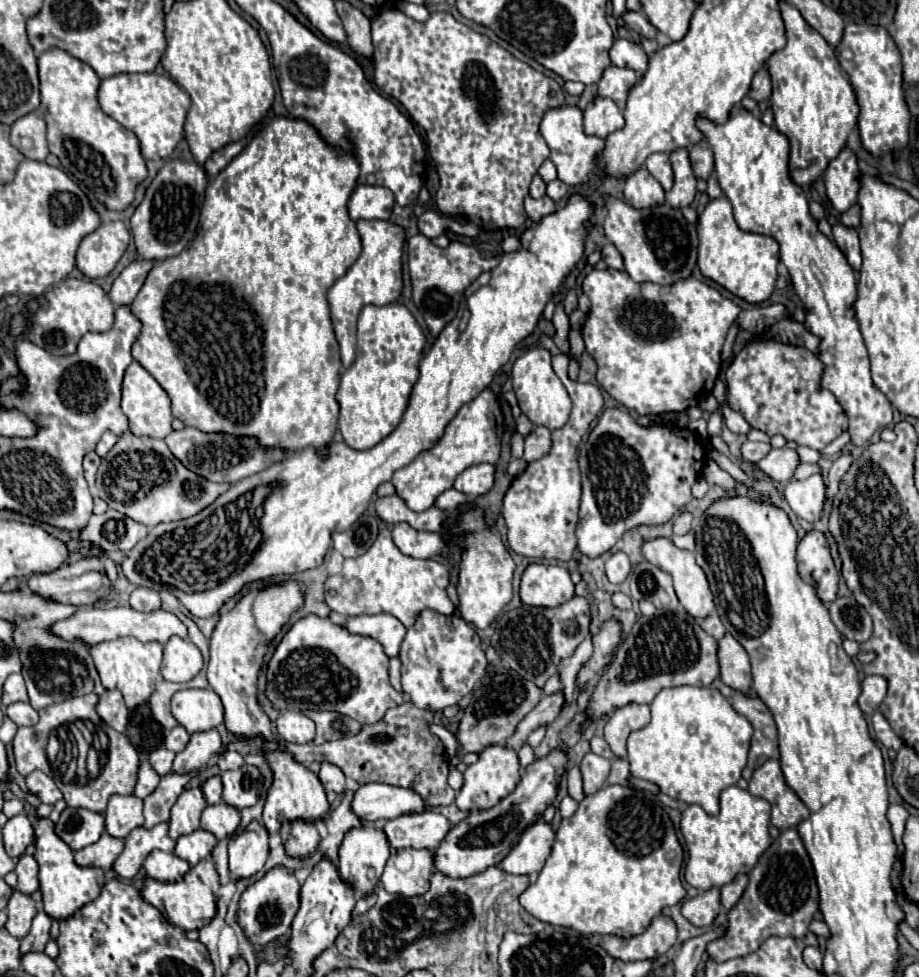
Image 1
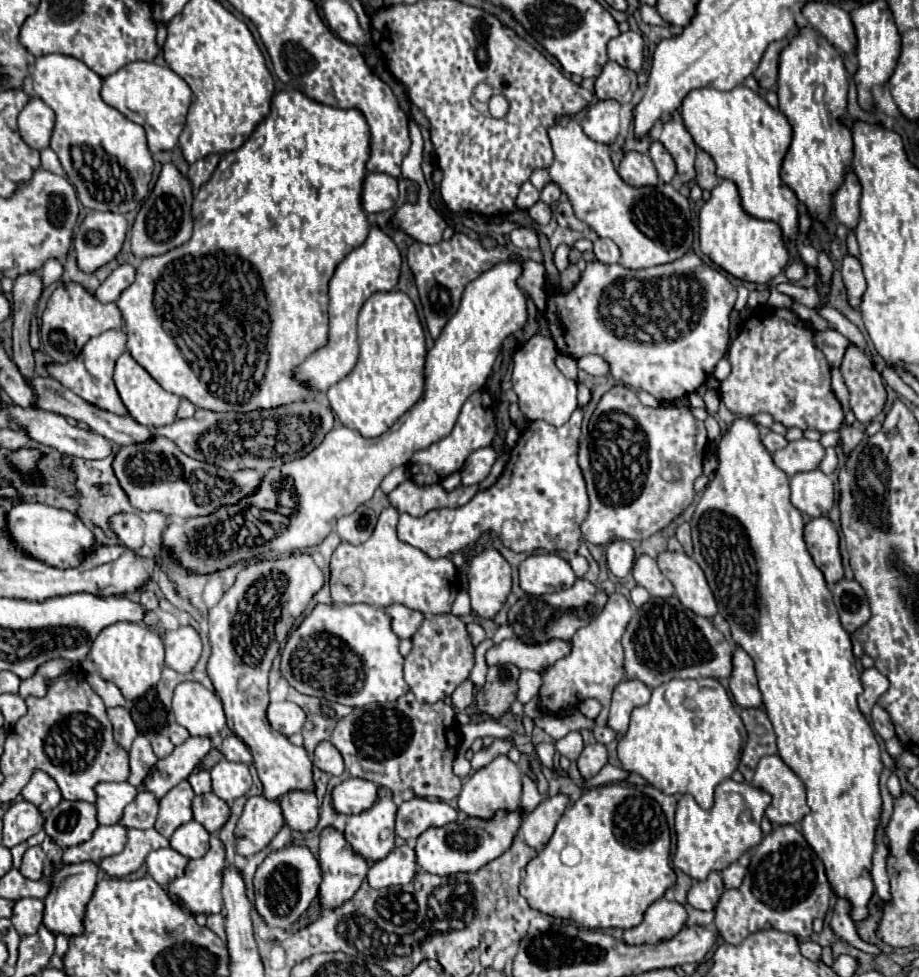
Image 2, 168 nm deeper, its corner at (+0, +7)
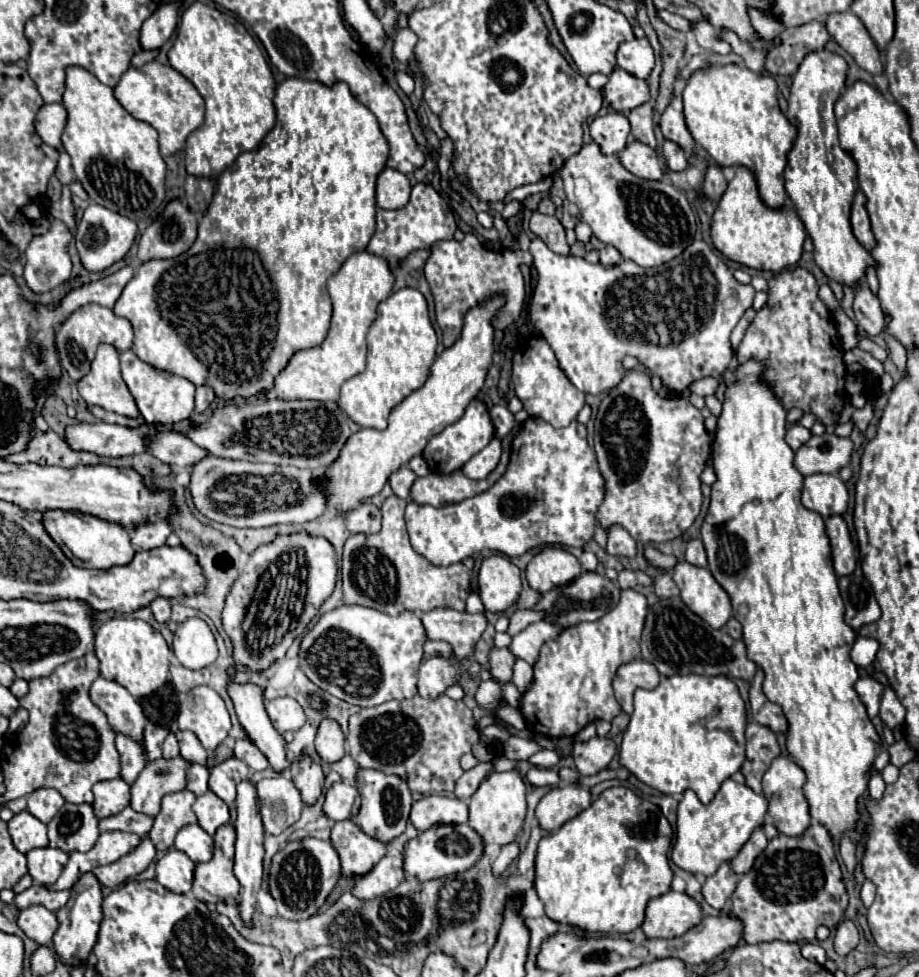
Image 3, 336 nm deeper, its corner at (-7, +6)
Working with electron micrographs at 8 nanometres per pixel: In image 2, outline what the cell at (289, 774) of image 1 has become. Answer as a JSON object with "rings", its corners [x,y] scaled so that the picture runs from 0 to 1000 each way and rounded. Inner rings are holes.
{"rings":[[[320,567],[313,571],[305,571],[305,573],[287,573],[287,575],[263,581],[255,600],[226,626],[229,661],[231,661],[231,669],[226,673],[226,692],[233,700],[237,714],[244,721],[248,745],[270,764],[272,772],[276,774],[276,784],[287,802],[287,815],[292,815],[292,819],[303,819],[305,815],[320,811],[320,809],[342,811],[339,778],[333,774],[329,764],[320,764],[309,751],[300,749],[292,741],[289,725],[294,719],[292,716],[292,688],[294,688],[296,676],[303,669],[305,657],[311,653],[313,645],[320,641],[322,631],[331,626],[337,612],[350,602],[350,598],[353,598],[350,585],[342,577],[339,569],[335,567],[324,567],[324,569]]]}

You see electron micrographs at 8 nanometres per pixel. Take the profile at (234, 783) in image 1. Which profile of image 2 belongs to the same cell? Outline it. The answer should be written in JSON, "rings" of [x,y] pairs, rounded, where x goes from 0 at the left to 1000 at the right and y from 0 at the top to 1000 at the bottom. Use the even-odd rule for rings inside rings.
{"rings":[[[239,778],[231,788],[231,811],[244,821],[252,823],[257,817],[268,815],[274,805],[274,792],[270,782]]]}

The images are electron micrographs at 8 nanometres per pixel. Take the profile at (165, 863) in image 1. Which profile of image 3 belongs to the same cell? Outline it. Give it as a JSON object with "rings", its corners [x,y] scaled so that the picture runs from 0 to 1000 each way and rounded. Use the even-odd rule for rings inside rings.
{"rings":[[[186,869],[171,881],[171,902],[188,914],[206,914],[210,906],[212,883],[197,871]]]}

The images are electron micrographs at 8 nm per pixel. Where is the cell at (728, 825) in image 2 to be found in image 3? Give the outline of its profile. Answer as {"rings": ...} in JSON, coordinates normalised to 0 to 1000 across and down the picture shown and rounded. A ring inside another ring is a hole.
{"rings":[[[791,797],[769,824],[765,824],[758,814],[748,808],[737,828],[737,857],[730,871],[730,881],[754,896],[776,896],[785,883],[795,881],[804,873],[819,849],[830,842],[832,832],[835,818],[824,814],[813,803],[800,801],[798,797]]]}

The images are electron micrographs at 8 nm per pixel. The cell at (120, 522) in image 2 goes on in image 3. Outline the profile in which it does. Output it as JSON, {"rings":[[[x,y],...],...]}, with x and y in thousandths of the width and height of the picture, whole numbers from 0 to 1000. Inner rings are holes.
{"rings":[[[166,533],[149,539],[143,554],[149,564],[162,564],[169,560],[177,560],[184,548],[186,548],[186,539],[182,533]]]}

